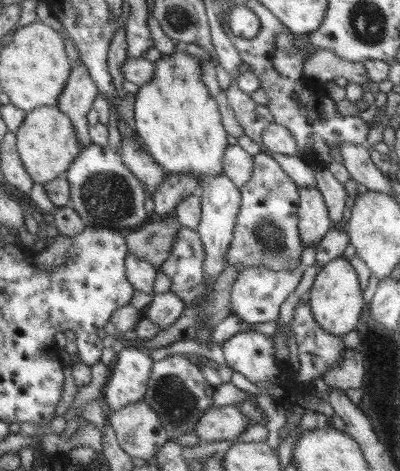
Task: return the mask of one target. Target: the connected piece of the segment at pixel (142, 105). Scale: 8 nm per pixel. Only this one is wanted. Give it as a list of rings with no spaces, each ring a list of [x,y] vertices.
[[[175,49],[173,55],[162,56],[154,63],[156,71],[152,81],[139,86],[134,104],[134,127],[152,159],[165,167],[170,174],[192,174],[200,181],[223,173],[223,155],[228,146],[227,133],[216,100],[210,96],[202,80],[198,58]]]

